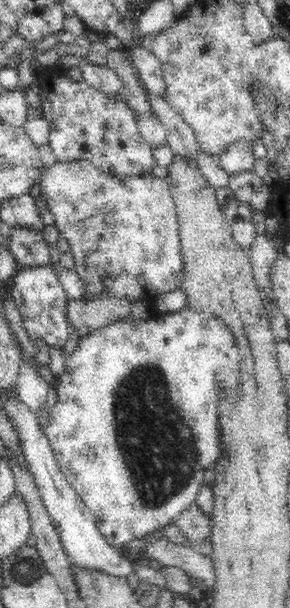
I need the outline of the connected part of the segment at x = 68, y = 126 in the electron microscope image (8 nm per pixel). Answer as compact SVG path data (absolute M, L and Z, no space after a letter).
M63 77L63 93L53 93L53 85L39 84L39 98L45 119L49 123L49 146L57 162L89 161L104 175L112 177L143 177L157 167L151 146L140 134L137 114L124 101L114 101L94 89L84 80L73 81Z

